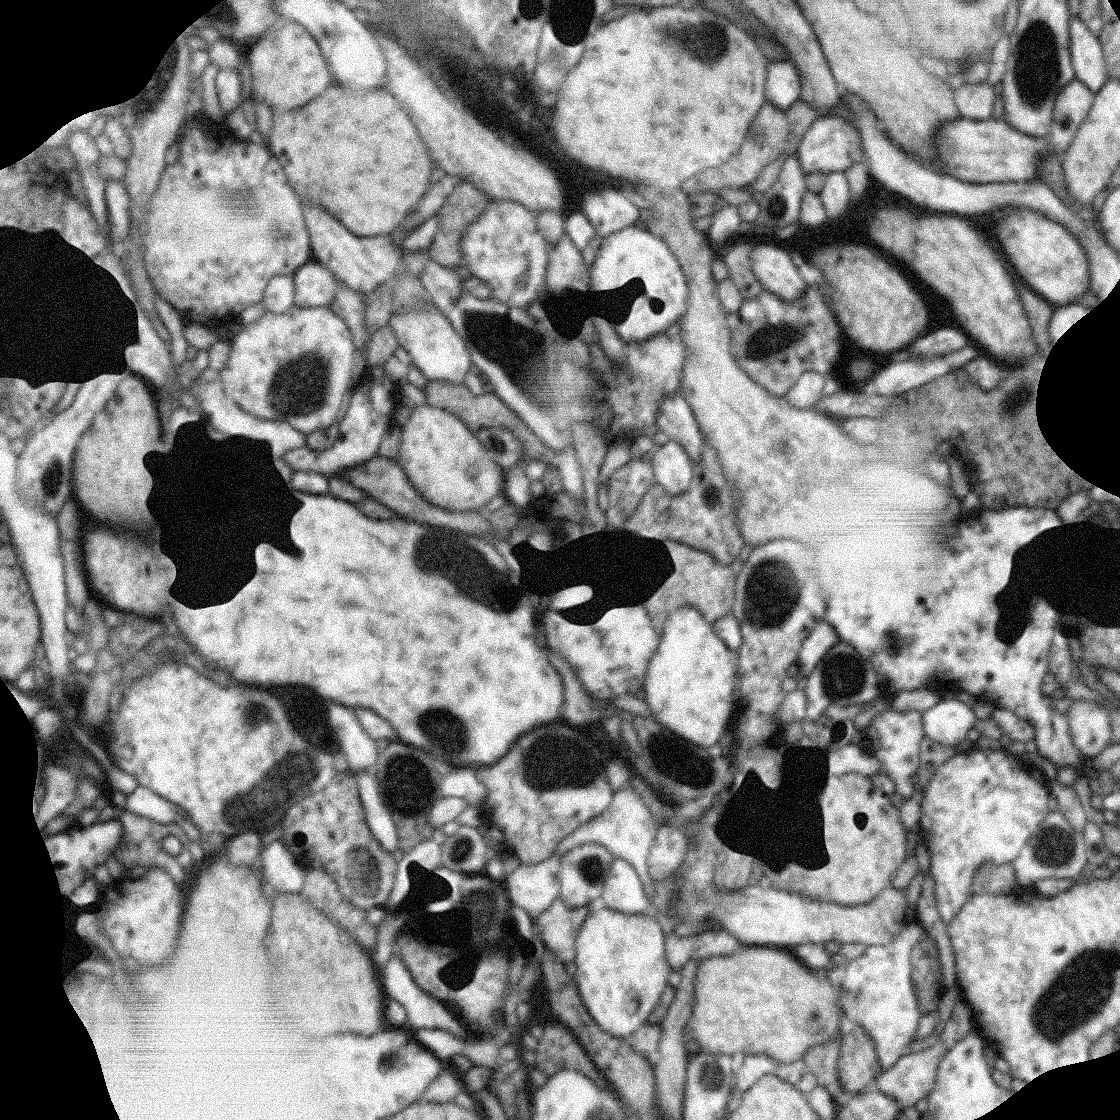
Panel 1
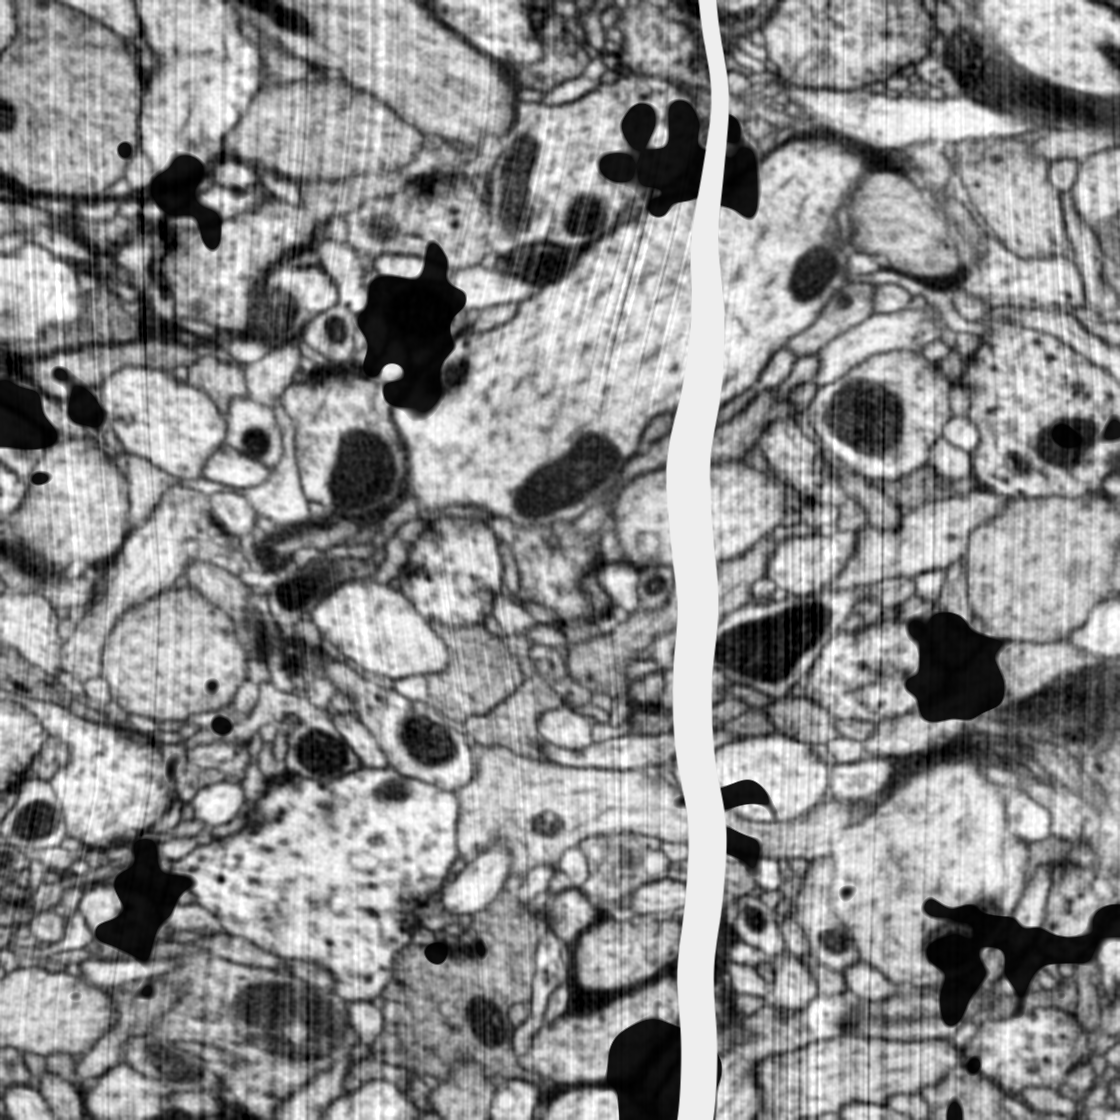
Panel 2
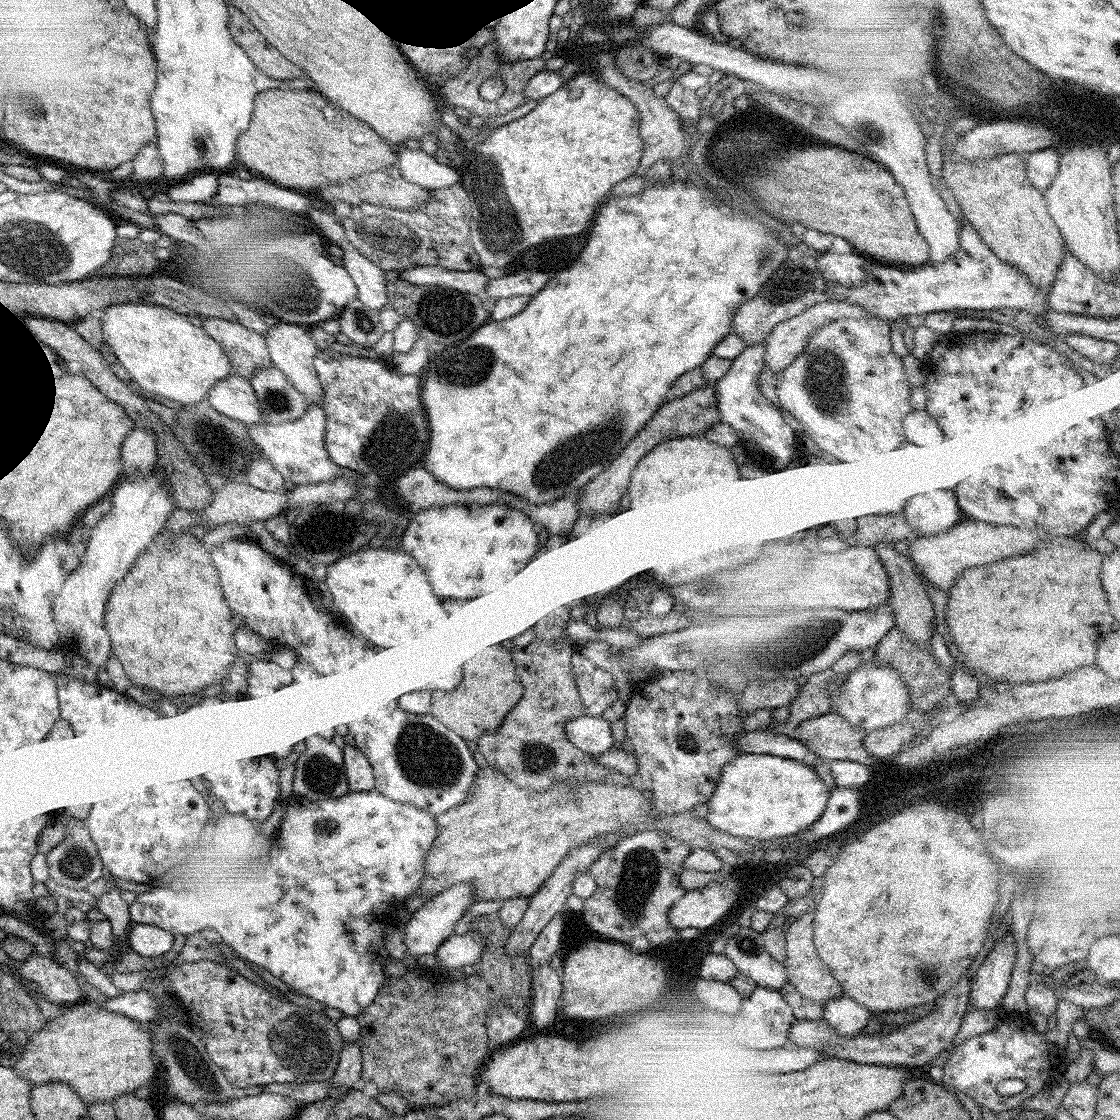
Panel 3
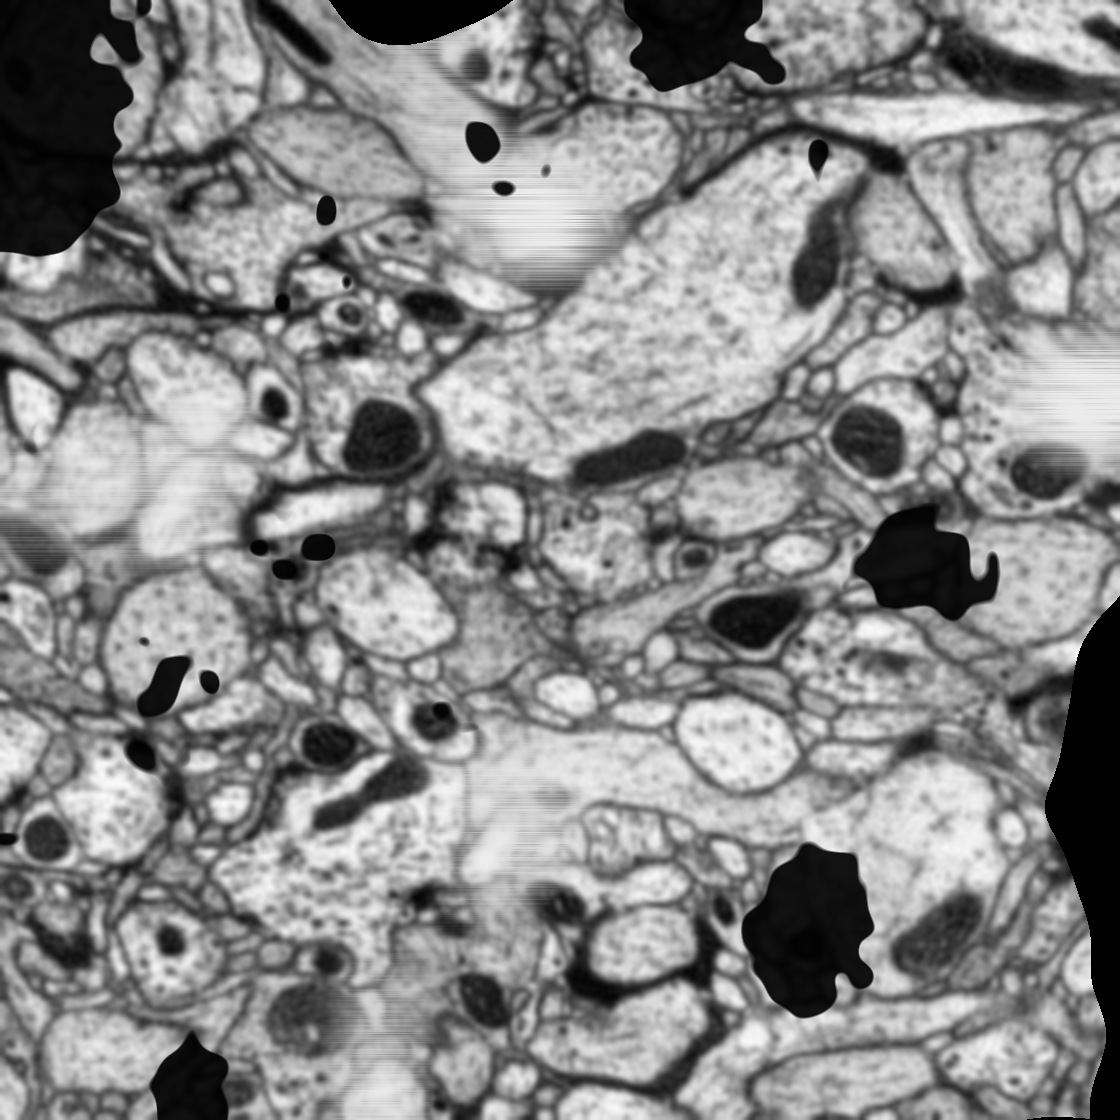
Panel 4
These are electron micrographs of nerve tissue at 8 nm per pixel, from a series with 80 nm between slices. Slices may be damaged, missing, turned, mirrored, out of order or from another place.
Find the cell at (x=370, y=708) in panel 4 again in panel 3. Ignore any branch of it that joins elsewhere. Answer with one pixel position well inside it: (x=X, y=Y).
(x=361, y=777)

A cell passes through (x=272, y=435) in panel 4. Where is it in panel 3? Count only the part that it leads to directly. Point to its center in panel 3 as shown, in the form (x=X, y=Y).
(x=238, y=401)

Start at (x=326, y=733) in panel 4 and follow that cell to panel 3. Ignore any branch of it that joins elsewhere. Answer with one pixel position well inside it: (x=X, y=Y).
(x=320, y=775)

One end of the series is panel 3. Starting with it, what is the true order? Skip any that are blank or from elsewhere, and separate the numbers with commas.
3, 1, 2, 4

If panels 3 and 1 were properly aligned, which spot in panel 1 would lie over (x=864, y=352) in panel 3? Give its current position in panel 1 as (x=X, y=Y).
(x=247, y=377)

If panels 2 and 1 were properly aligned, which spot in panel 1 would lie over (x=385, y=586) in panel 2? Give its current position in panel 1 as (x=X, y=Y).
(x=645, y=696)

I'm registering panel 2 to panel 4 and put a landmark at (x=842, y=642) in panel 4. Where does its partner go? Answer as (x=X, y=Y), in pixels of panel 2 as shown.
(x=859, y=658)

